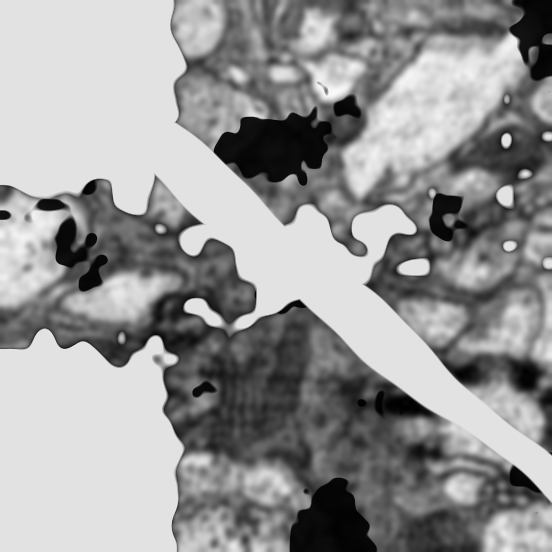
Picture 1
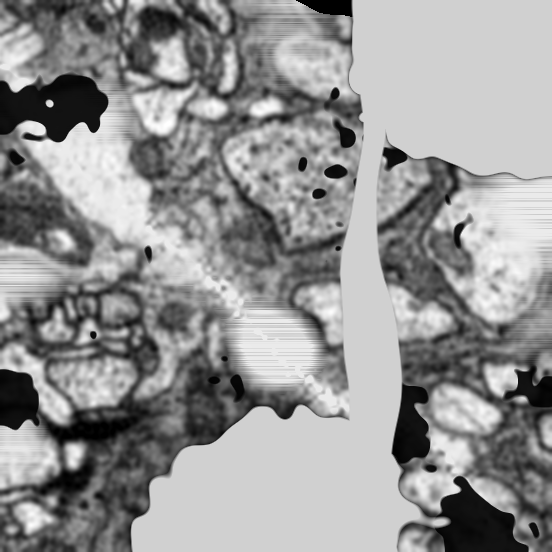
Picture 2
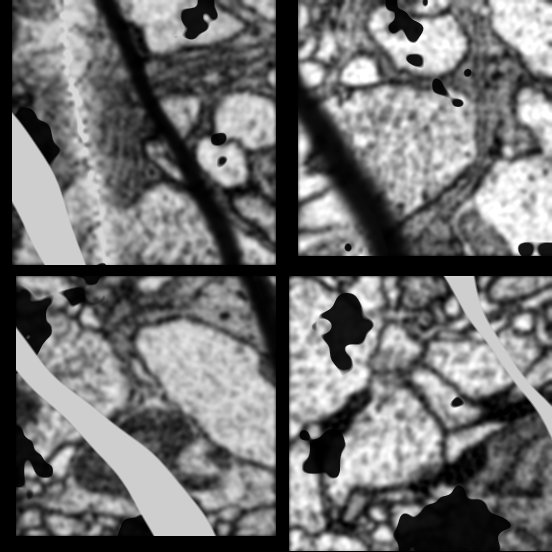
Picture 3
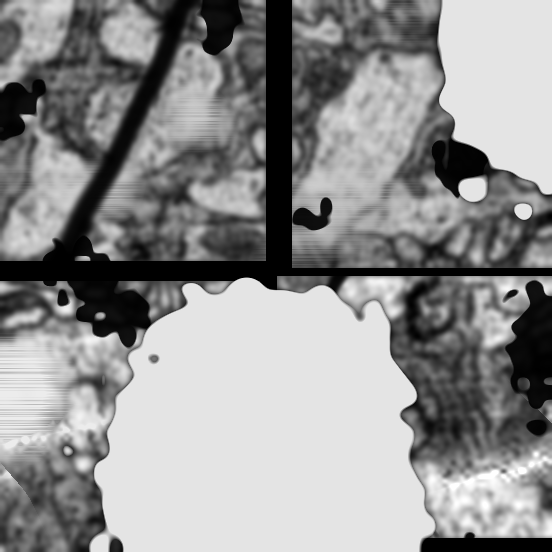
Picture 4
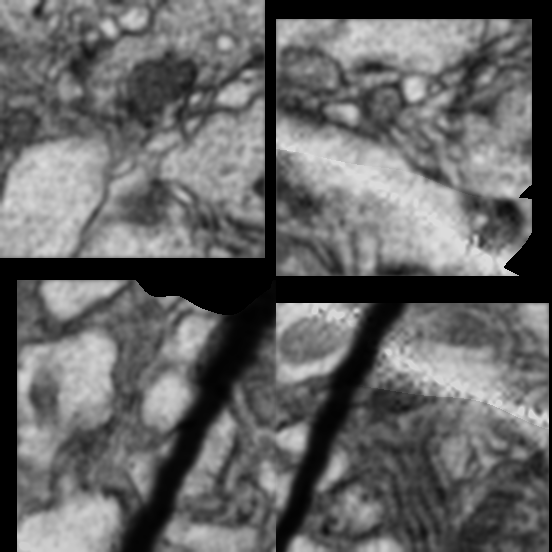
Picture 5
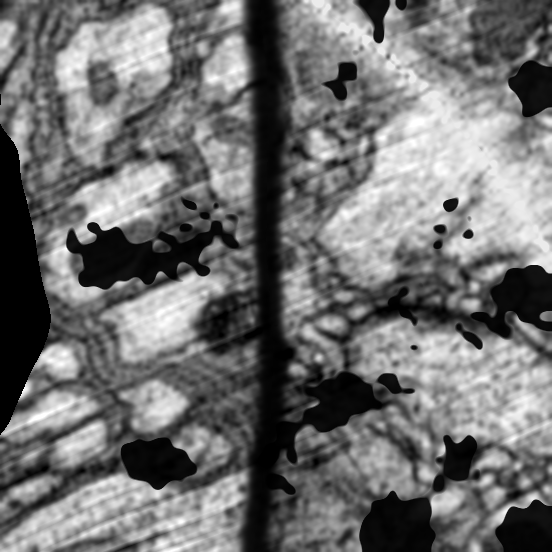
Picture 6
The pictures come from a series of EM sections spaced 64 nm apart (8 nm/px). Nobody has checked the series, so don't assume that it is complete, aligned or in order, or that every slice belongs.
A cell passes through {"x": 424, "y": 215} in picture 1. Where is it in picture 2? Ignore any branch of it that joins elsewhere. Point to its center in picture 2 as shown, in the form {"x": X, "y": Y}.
{"x": 173, "y": 321}

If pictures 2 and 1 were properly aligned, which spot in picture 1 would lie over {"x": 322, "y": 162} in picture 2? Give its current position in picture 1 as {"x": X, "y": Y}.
{"x": 191, "y": 119}

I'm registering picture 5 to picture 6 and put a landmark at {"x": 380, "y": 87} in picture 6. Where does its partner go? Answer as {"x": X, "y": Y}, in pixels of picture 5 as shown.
{"x": 18, "y": 127}

